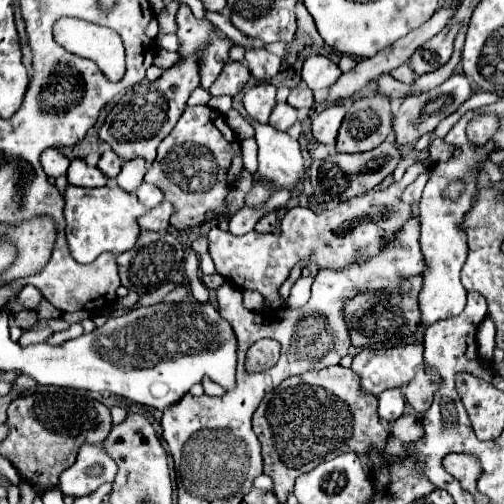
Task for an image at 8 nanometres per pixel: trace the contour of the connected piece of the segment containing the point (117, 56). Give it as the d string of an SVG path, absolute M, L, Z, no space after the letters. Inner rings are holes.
M63 17L61 21L55 23L55 39L67 51L97 63L97 67L101 69L101 73L105 73L105 77L109 77L109 81L119 81L121 75L125 75L125 49L123 49L123 41L117 31L83 21L83 19Z

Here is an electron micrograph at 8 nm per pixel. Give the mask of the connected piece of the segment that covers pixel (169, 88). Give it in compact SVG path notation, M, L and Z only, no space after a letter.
M183 57L171 69L163 71L163 75L157 81L145 79L139 85L131 87L121 97L117 97L105 117L99 137L105 143L109 143L123 161L143 157L147 163L151 163L155 159L157 145L175 127L177 119L185 111L189 95L199 87L199 81L201 81L201 69L197 57Z

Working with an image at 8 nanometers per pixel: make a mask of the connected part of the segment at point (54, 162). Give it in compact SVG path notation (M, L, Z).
M45 149L41 153L41 165L43 165L43 169L45 169L47 175L59 177L59 175L67 173L69 159L63 153L59 153L59 149Z

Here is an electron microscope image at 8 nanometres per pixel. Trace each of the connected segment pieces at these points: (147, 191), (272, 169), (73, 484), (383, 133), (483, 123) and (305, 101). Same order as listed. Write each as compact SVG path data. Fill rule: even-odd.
M143 183L141 187L137 187L135 195L139 197L139 201L141 201L147 209L153 209L155 205L159 205L159 203L163 201L161 189L157 189L155 185L149 185L149 183Z
M259 121L253 123L253 129L259 145L257 173L261 175L261 179L277 187L287 187L293 195L303 195L305 171L299 143L287 133L277 131L271 125L263 125Z
M83 445L75 465L65 469L59 477L59 489L69 497L83 497L85 493L93 493L99 485L111 483L115 479L117 465L111 457L103 453L97 445Z
M385 95L365 97L347 111L339 135L337 151L363 153L381 145L391 133L391 107Z
M477 115L471 119L467 127L467 137L473 145L483 145L487 139L493 137L497 127L499 127L499 121L495 115Z
M299 85L289 93L287 103L295 109L311 109L313 107L313 91L305 85Z

